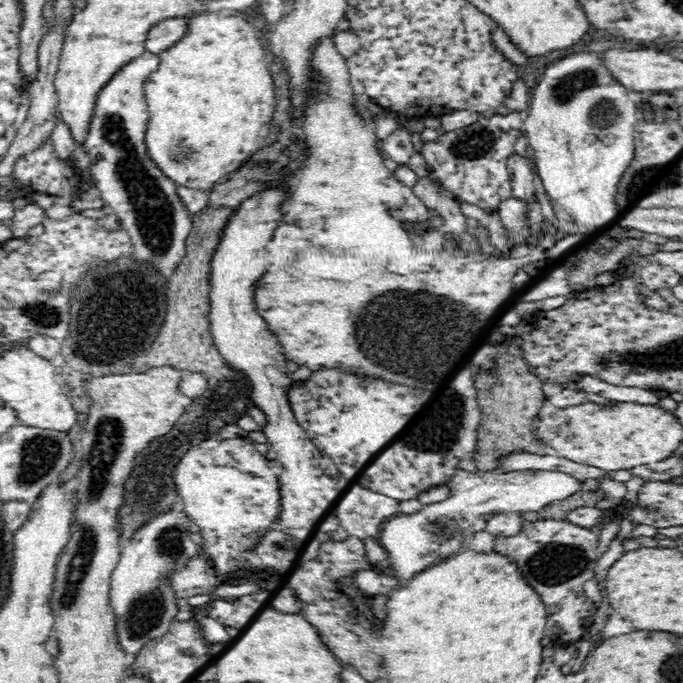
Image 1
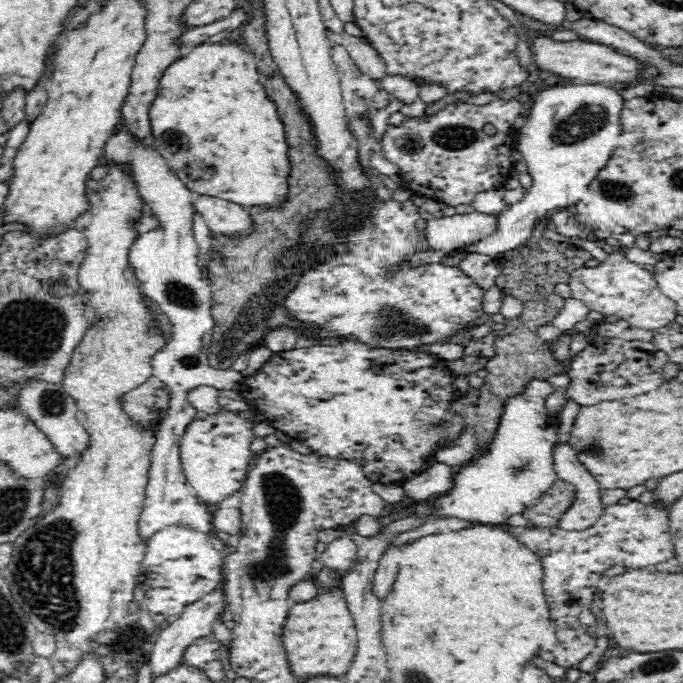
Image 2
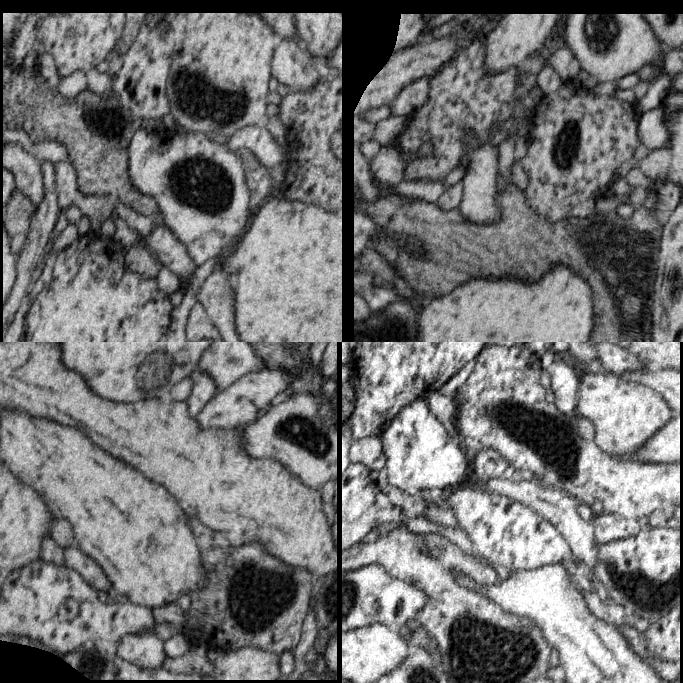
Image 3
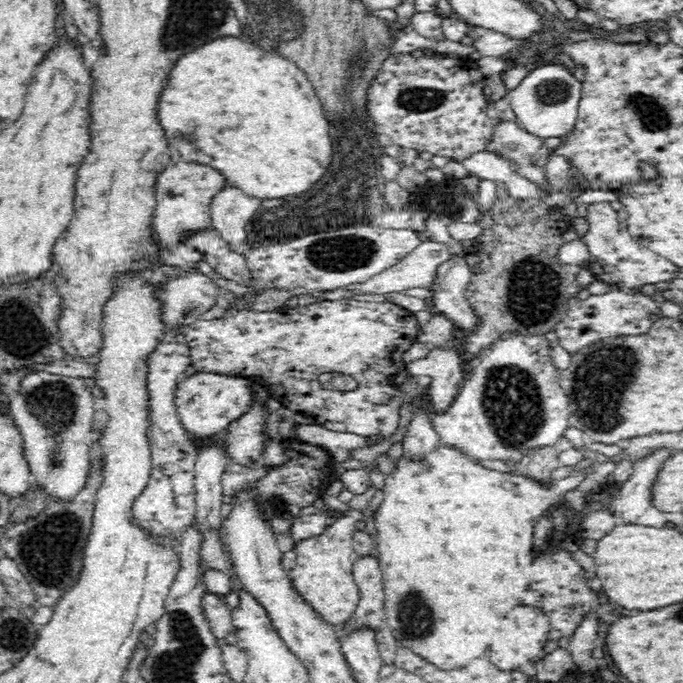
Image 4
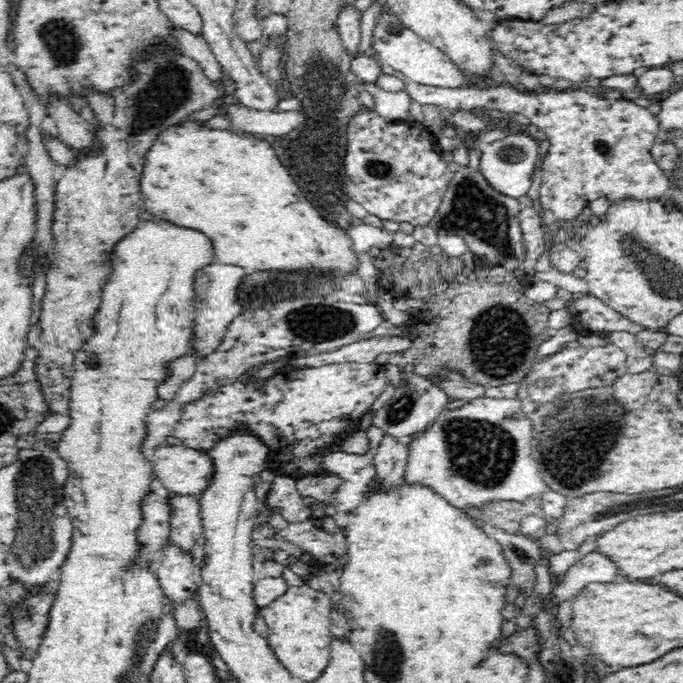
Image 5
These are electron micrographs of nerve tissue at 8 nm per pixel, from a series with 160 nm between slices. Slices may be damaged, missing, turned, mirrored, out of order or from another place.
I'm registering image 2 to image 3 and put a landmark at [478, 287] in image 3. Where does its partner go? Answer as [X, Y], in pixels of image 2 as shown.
[285, 102]

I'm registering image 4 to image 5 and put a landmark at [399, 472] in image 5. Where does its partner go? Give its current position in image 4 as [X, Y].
[430, 412]

